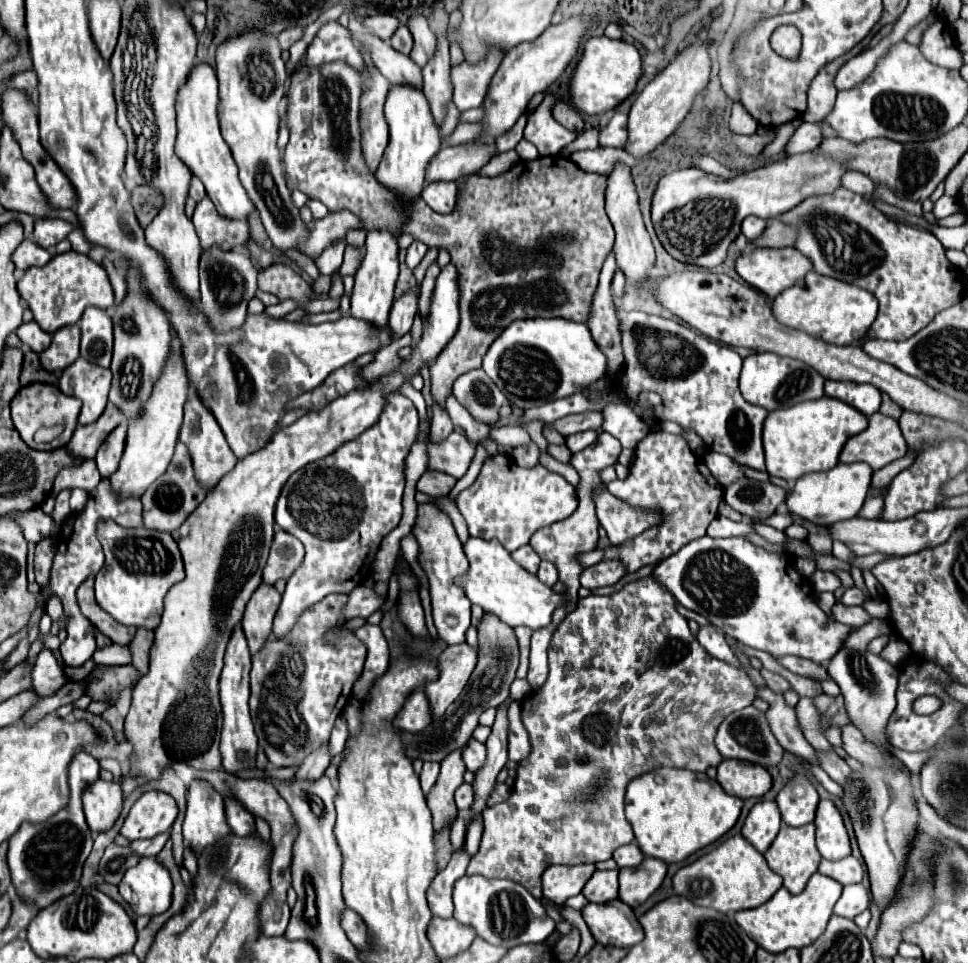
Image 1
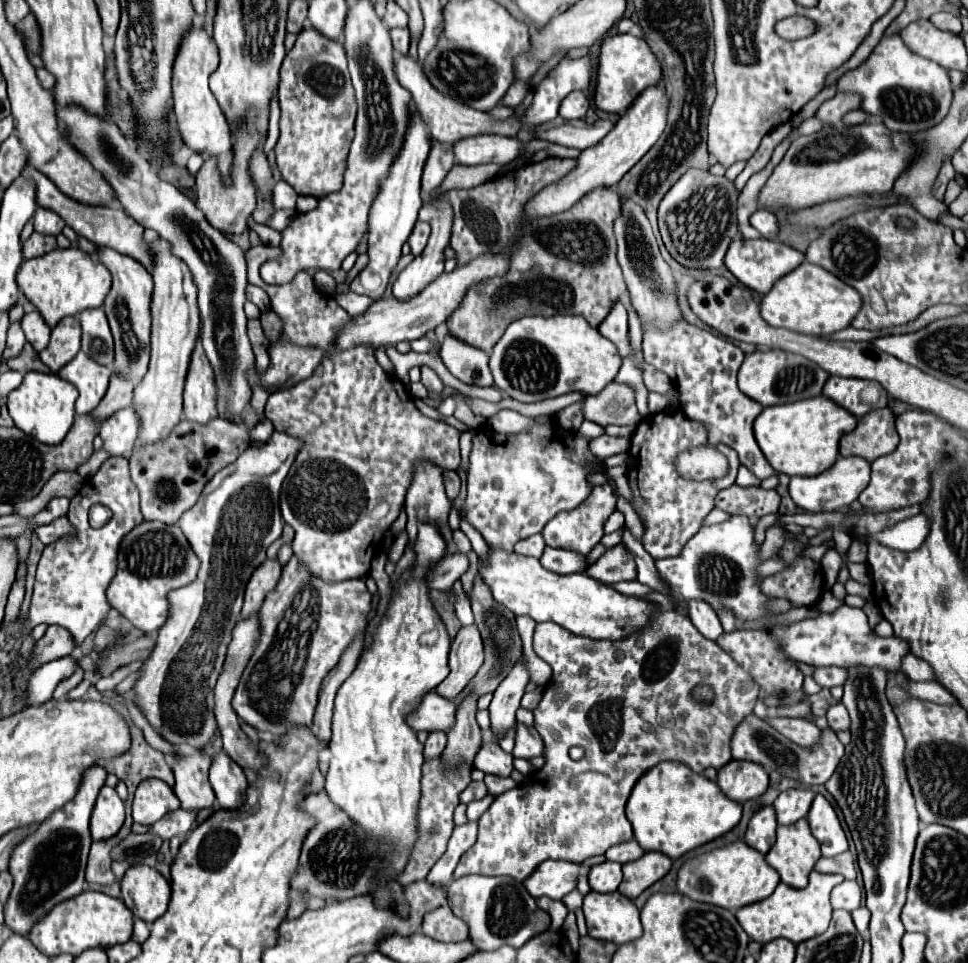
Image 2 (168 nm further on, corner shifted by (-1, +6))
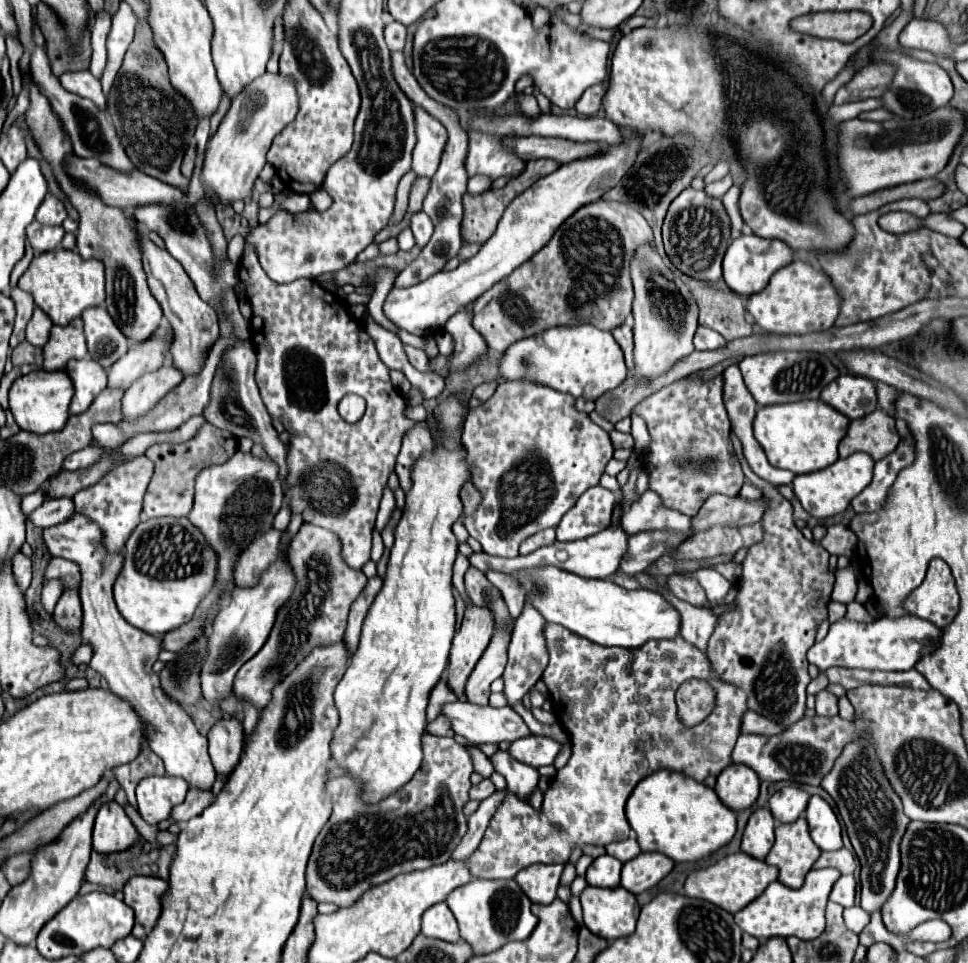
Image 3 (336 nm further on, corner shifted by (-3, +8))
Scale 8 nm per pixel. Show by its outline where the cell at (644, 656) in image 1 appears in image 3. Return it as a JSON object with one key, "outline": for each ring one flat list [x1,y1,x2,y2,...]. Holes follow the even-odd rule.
{"outline":[[547,624,543,628,543,636,549,650,549,666,545,668,541,680,549,690,553,714,571,738,573,754,569,762,557,770,557,776,551,778,541,810,535,810,529,802,507,790,485,830,481,844,467,860,469,872,475,878,515,878,517,872,535,862,569,862,573,848,583,848,585,844,607,846,611,842,625,840,631,834,631,826,625,818,625,802,637,782,661,768,683,772,697,782,703,782,709,774,717,776,731,764,733,746,741,734,739,726,743,714,749,710,747,694,739,686,719,680,707,654,683,640,681,634,671,640,651,640,639,648,605,648,587,638,571,634,559,624],[689,678,707,680,717,692,715,710,701,724,691,728,681,722,675,704,677,688]]}

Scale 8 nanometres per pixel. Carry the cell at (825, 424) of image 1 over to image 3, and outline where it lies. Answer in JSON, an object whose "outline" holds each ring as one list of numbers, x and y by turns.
{"outline":[[803,400,783,406,763,406,757,410,753,432,761,448,765,450,769,462,775,468,791,470,793,474,809,474,823,470,837,462,837,444,847,434,849,418,839,414,833,406,821,400]]}

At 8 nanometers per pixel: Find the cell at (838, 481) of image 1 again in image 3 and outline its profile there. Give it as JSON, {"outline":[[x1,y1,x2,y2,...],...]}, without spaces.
{"outline":[[855,452,849,458,837,460,833,466,827,466,823,470,817,472,809,472,809,474,801,474,795,476,793,480,793,492,797,496,797,500,801,502,801,506,815,518,827,518,827,516,835,516,839,512,843,512,851,500,869,486,871,478,873,478,873,464,875,460,865,454,865,452]]}

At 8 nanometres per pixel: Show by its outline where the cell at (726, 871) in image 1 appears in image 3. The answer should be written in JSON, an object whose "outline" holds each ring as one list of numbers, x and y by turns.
{"outline":[[735,852,729,854,725,858,721,858,719,862,703,868,703,870,695,870,687,876,685,880,685,894,689,898,699,898,699,900,707,900,731,914,739,912,741,908,745,908,749,902,753,902,755,898,759,898,763,894,763,890,777,880,779,870,775,866,769,866,763,860,751,858,745,852]]}

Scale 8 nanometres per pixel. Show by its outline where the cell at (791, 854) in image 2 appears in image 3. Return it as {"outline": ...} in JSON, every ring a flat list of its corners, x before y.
{"outline":[[801,816,791,824,775,828,775,844,765,862,779,868,779,882,789,888,801,888,805,874,813,868,821,850,809,836,807,820]]}

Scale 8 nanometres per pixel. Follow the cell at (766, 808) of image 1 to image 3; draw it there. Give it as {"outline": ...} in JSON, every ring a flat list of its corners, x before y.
{"outline":[[757,808,745,828,741,850,757,860,765,860,775,840,775,818,769,808]]}

